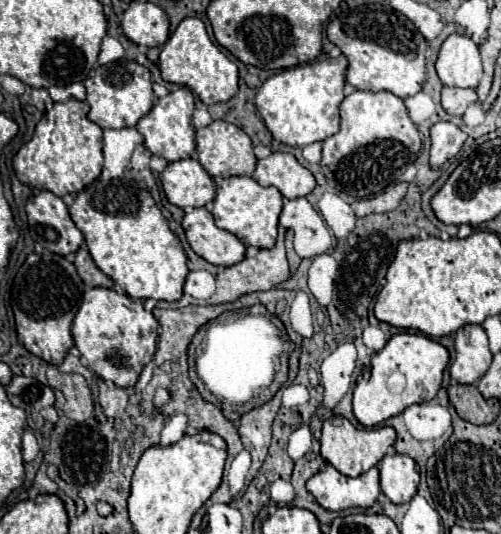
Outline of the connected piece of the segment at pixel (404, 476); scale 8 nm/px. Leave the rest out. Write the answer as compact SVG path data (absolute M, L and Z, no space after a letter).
M390 452L380 460L378 470L380 470L382 492L394 504L410 502L410 498L416 494L416 488L420 482L418 464L406 454Z

